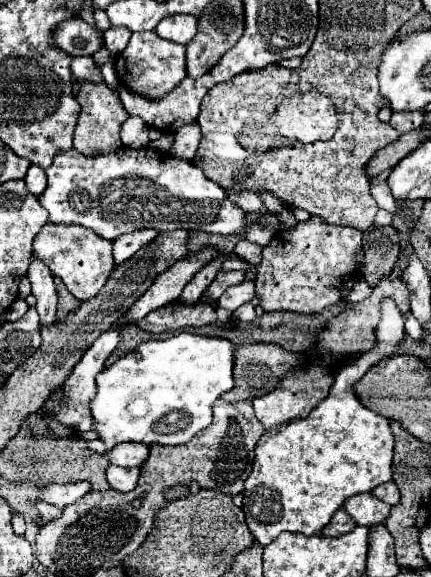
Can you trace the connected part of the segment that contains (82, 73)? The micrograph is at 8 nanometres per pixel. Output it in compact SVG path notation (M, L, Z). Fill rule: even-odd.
M75 57L71 63L73 79L75 81L91 81L91 83L101 83L103 75L99 67L95 65L93 57Z

